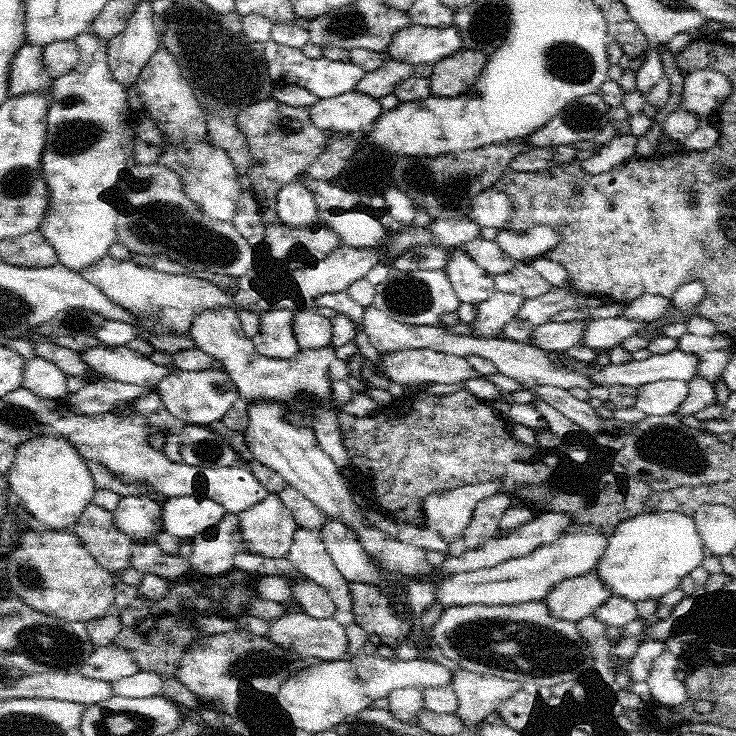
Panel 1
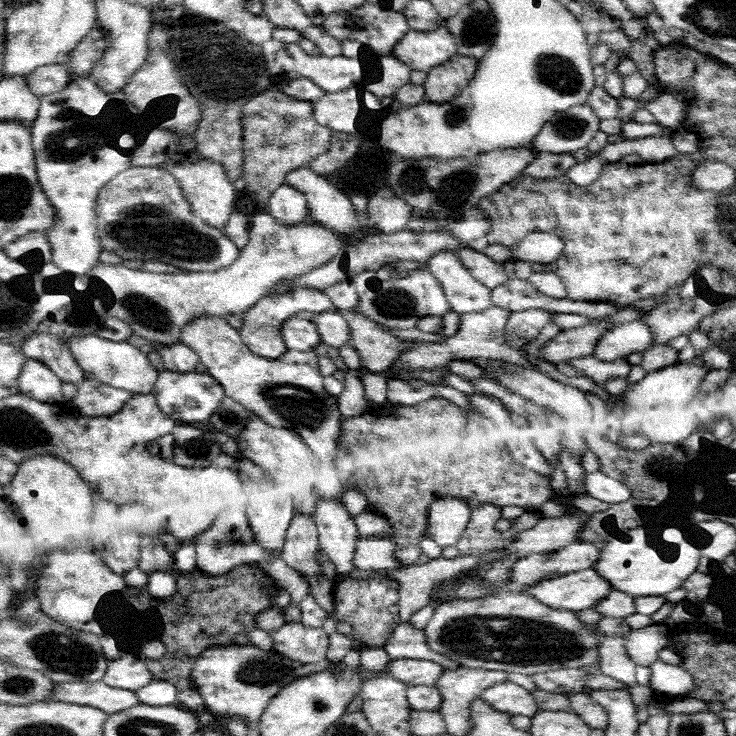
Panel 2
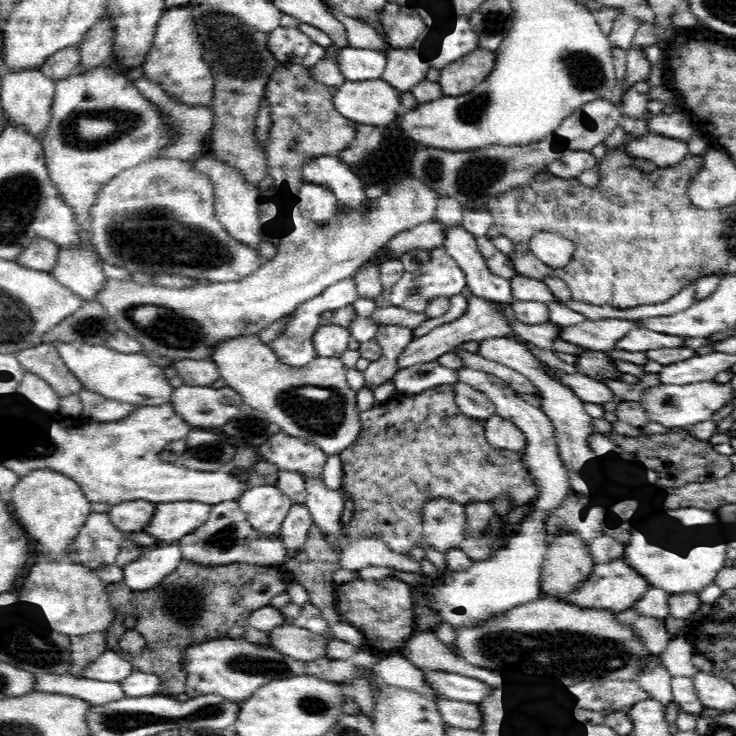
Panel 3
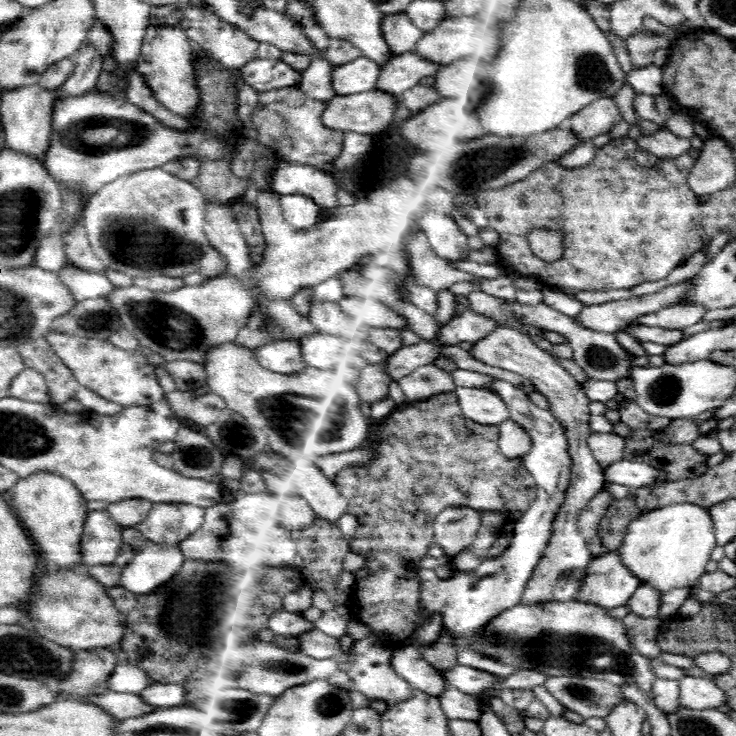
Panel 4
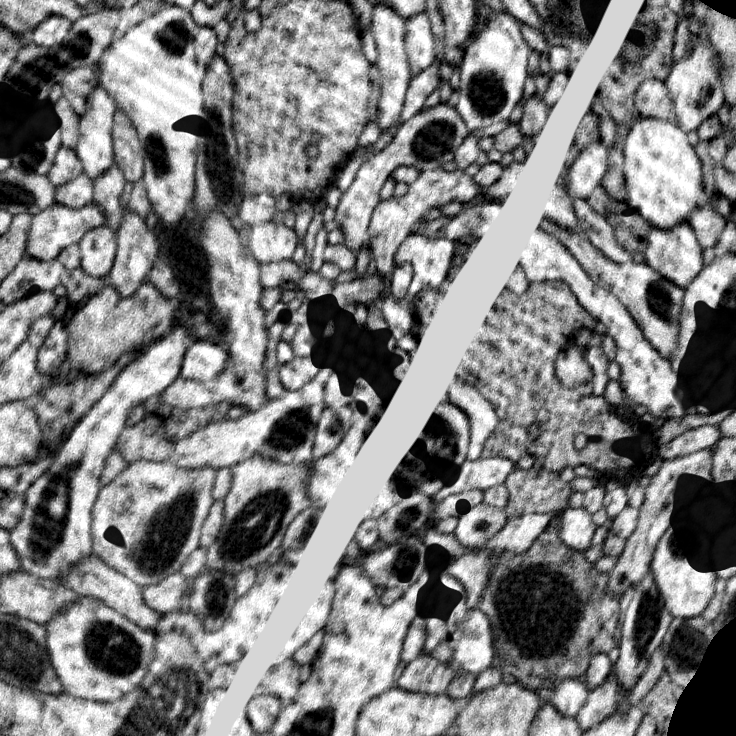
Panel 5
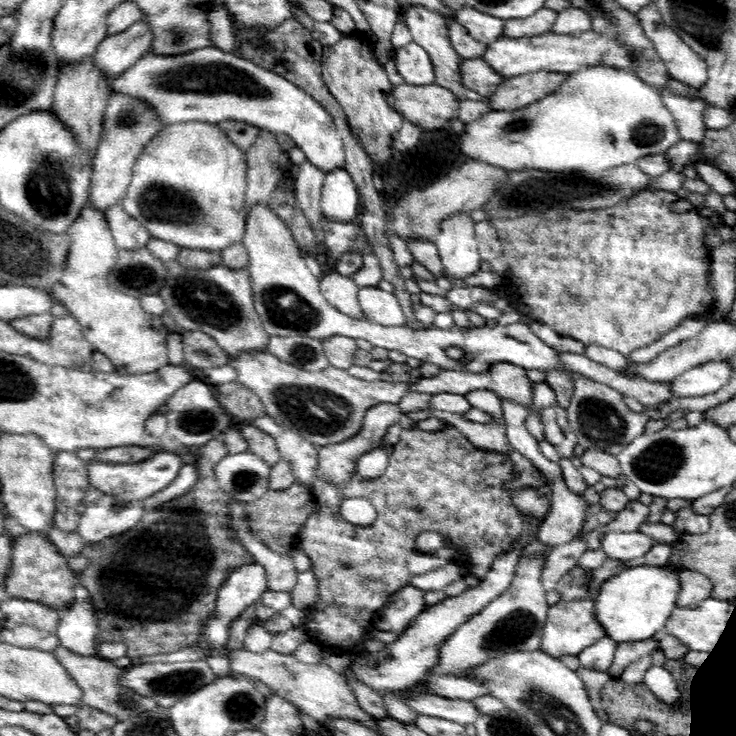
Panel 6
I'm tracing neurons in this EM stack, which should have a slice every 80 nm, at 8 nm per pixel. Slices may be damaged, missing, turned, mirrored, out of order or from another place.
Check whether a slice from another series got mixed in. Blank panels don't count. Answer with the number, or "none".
none

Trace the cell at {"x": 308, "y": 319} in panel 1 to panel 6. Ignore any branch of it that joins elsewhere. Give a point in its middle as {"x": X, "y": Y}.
{"x": 340, "y": 351}

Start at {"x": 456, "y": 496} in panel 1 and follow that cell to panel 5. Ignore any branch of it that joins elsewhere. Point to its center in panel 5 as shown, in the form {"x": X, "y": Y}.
{"x": 573, "y": 367}

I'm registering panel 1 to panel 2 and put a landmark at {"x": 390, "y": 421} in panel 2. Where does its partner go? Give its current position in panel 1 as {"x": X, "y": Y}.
{"x": 400, "y": 418}

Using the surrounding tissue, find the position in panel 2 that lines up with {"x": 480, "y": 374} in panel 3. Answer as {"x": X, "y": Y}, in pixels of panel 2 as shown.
{"x": 478, "y": 395}

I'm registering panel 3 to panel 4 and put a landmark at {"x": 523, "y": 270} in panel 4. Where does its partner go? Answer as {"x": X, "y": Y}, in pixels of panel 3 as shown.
{"x": 527, "y": 278}

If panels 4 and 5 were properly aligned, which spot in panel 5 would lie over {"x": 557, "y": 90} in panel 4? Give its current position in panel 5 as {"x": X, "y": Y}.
{"x": 171, "y": 80}

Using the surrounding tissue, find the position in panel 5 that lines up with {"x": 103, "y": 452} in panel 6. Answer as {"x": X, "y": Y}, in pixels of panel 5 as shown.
{"x": 403, "y": 646}

